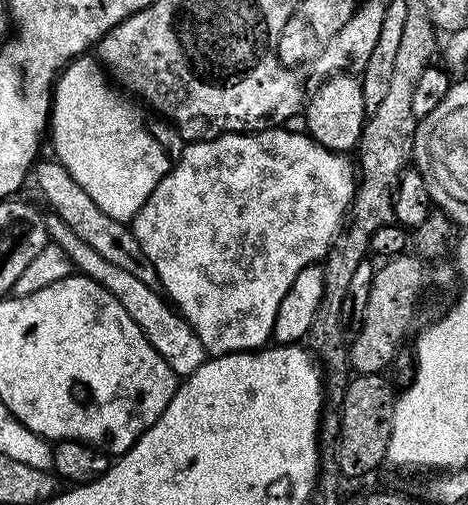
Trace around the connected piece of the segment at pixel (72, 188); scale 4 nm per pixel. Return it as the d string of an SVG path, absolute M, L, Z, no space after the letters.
M49 159L49 161L39 160L36 165L36 173L38 169L38 185L42 188L42 193L46 196L46 201L51 205L52 208L58 212L58 217L71 229L72 232L78 236L77 240L81 244L86 245L89 249L94 249L98 254L103 257L108 263L112 263L116 267L120 267L124 271L128 271L132 275L136 275L144 283L148 283L152 286L158 285L158 276L156 271L150 265L150 262L145 260L142 255L142 245L136 239L133 228L127 223L118 222L116 219L109 218L108 215L104 213L97 206L97 203L91 199L88 194L86 194L80 186L78 186L74 181L72 175L63 167L60 162L55 159Z

